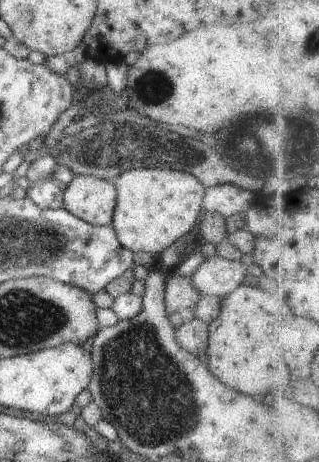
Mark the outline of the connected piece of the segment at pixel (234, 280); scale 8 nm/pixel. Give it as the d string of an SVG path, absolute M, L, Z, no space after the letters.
M218 255L205 259L191 275L194 289L202 296L223 298L235 287L246 283L253 270L239 262L238 258L224 259Z

